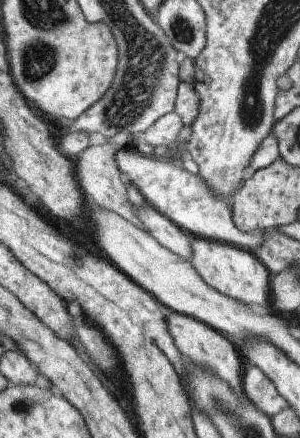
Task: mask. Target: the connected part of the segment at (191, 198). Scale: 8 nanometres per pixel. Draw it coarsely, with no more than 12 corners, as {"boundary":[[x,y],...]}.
{"boundary":[[115,150],[142,199],[185,234],[244,250],[228,200],[196,174],[153,155]]}

